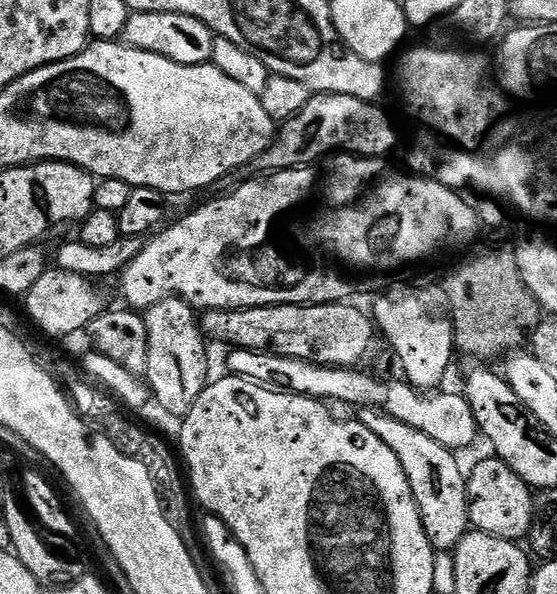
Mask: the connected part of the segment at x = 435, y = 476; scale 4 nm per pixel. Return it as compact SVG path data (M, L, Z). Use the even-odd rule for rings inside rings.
M365 407L360 410L359 420L372 433L379 435L391 451L403 463L403 471L407 475L407 483L411 483L411 491L415 503L421 512L421 522L427 531L427 539L433 544L434 550L452 551L456 549L459 539L470 532L469 523L469 486L467 473L456 461L454 450L444 449L435 439L427 439L415 427L407 427L407 423L399 423L399 419L388 417L380 409Z

